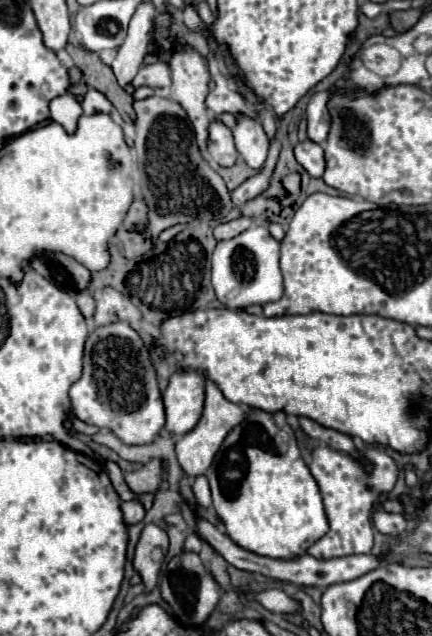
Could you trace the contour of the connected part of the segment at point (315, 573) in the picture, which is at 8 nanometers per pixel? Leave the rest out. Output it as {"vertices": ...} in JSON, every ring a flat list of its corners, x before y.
{"vertices":[[199,520,197,522,197,534,215,550,219,552,227,564,245,570,245,572,253,572,253,574,261,574,265,578,273,578,273,580,281,580,281,582,291,582,297,586,311,586,311,588,321,588,325,590,331,584,339,584,339,582,349,582,355,580,363,574,367,574,369,570,379,566,379,560,371,554,363,554,363,556,343,556,343,558,329,558,329,560,319,560,313,558,309,554,301,556,301,558,293,558,293,560,273,560,273,558,265,558,265,556,257,556,253,552,243,550,241,546,237,546,221,528,209,524,207,520]]}

